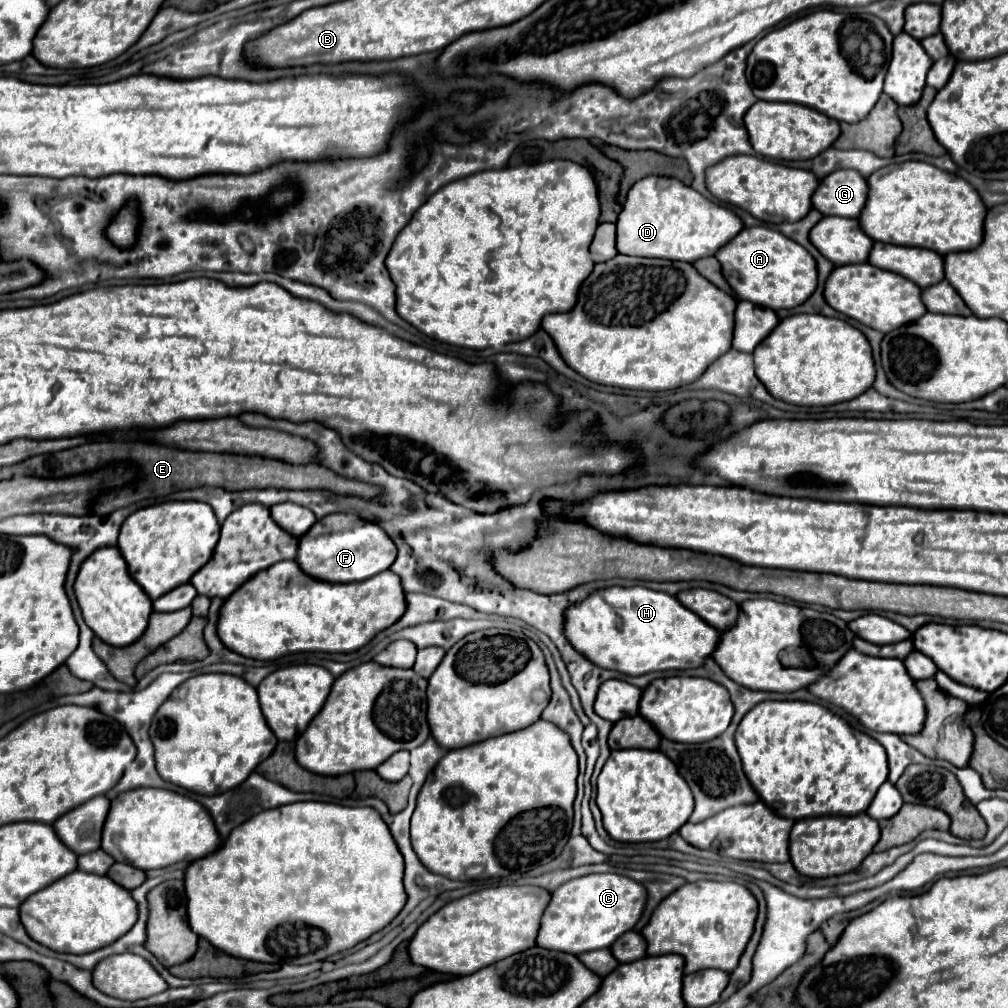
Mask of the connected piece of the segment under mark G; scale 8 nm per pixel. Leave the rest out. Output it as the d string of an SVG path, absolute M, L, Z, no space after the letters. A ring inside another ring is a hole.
M837 170L819 180L813 192L813 208L823 216L857 218L867 200L867 182L859 172Z

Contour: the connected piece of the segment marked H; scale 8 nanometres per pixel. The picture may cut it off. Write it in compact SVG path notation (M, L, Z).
M613 586L593 592L567 610L565 636L593 664L641 676L657 670L699 668L715 652L721 634L671 594L641 586Z

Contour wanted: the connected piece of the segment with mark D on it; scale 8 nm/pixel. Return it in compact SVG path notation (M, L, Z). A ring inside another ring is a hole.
M645 176L627 192L615 226L615 244L621 254L695 262L699 258L713 256L721 246L737 236L737 232L741 232L743 222L729 208L707 200L677 178Z

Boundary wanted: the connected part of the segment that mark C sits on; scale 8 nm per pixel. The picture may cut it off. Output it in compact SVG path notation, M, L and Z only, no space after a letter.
M587 874L561 884L547 904L541 926L537 932L537 946L569 952L579 956L581 952L609 948L621 934L629 932L643 914L647 890L643 884L619 876L619 874Z

